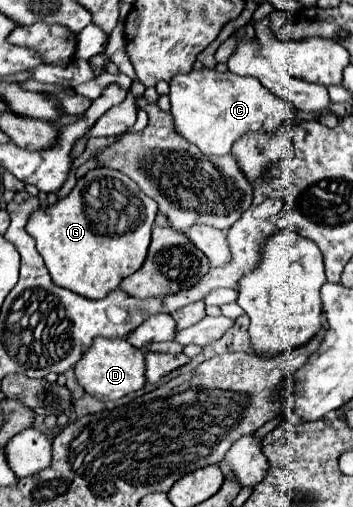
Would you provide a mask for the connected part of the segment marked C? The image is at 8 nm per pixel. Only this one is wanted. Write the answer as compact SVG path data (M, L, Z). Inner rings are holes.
M215 68L191 70L169 82L169 100L175 132L195 144L205 156L225 156L231 146L245 134L275 134L293 116L293 106L273 96L257 78L243 78L233 72L217 72Z

